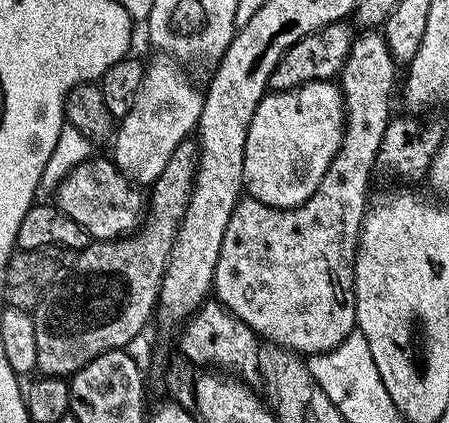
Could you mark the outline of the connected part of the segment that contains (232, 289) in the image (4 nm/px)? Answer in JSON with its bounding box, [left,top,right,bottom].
[212,30,399,354]

